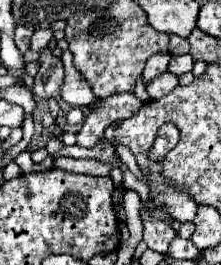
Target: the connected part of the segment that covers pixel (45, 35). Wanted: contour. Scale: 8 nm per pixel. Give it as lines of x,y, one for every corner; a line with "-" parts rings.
50,27
48,29
42,29
42,31
34,31
34,35
32,35
32,49
34,51
44,49
50,39
52,39
52,29

